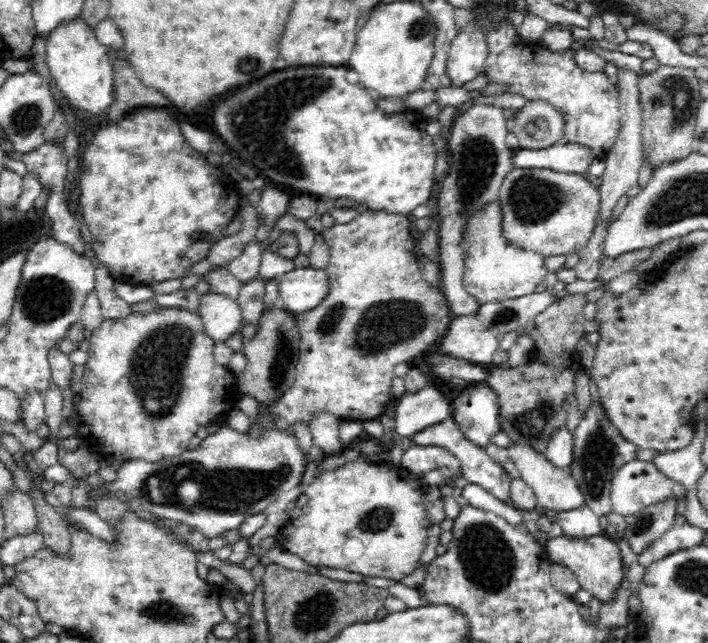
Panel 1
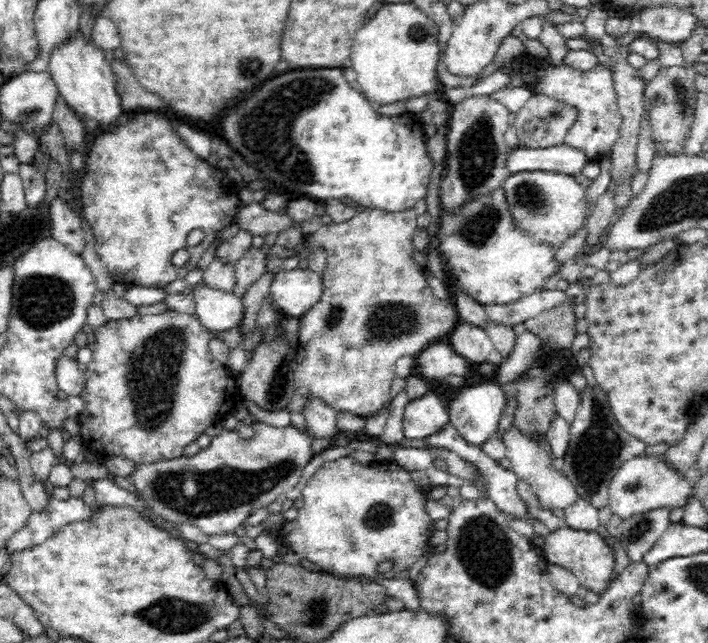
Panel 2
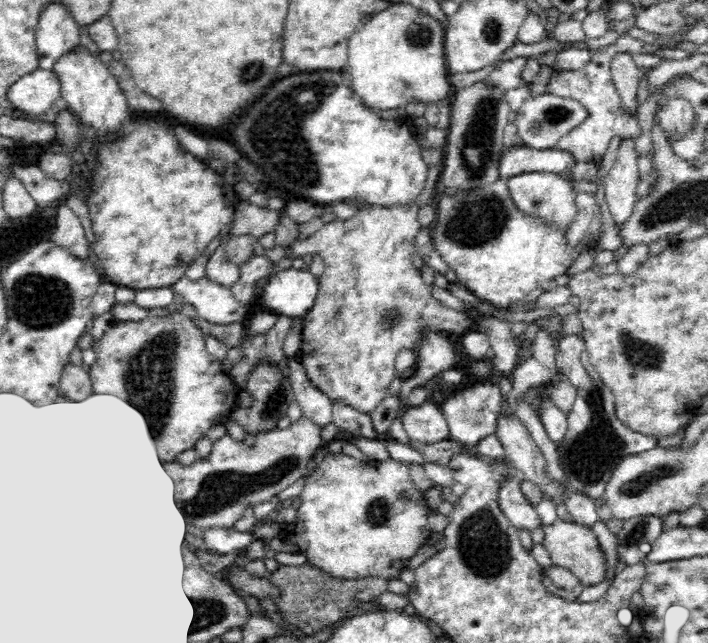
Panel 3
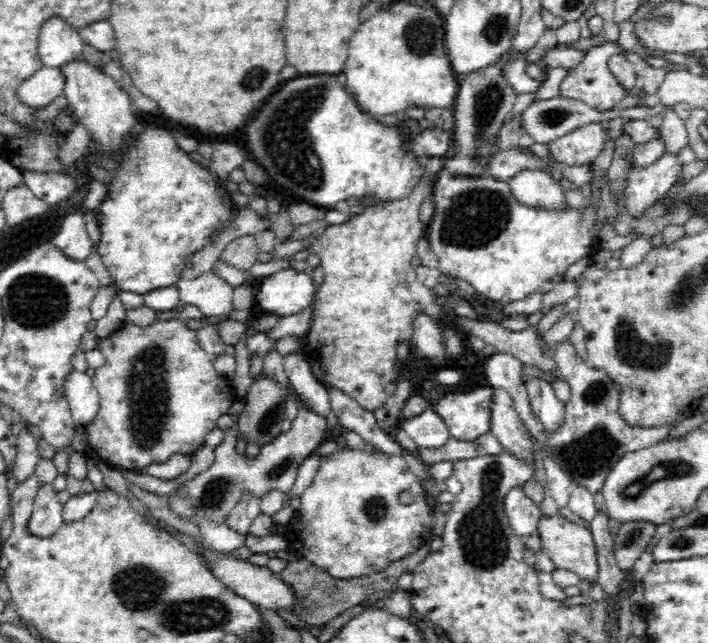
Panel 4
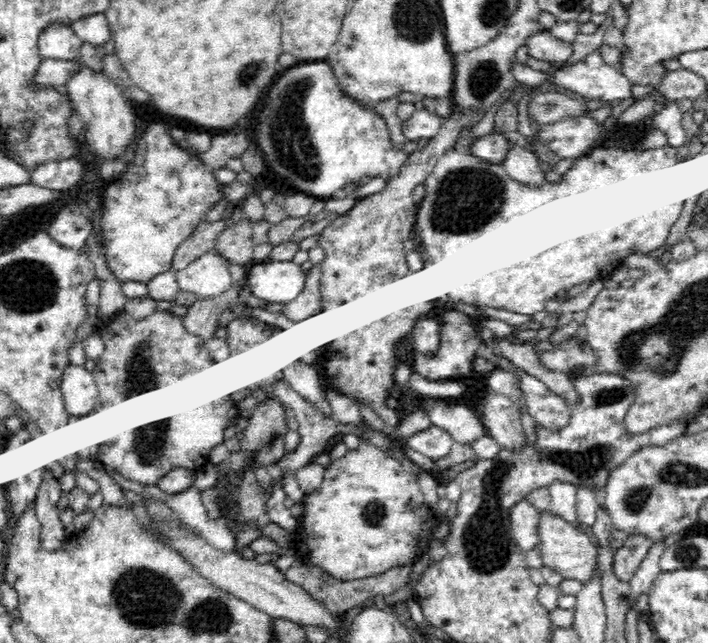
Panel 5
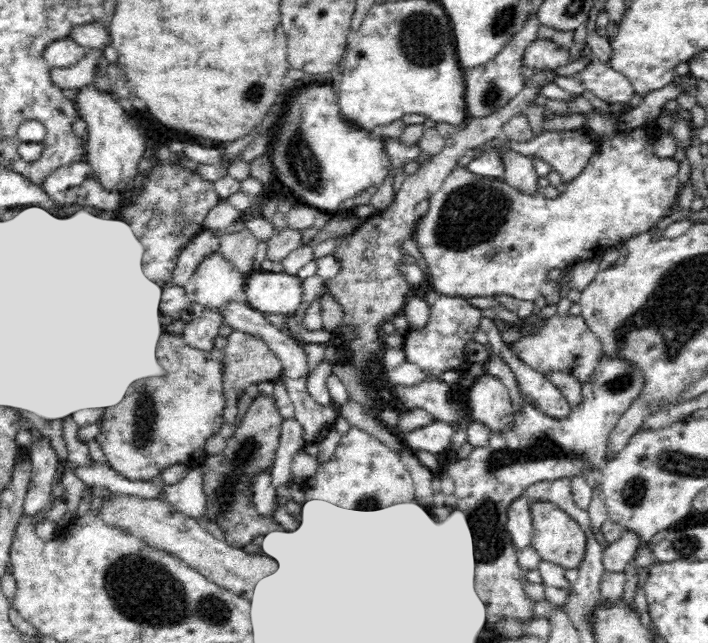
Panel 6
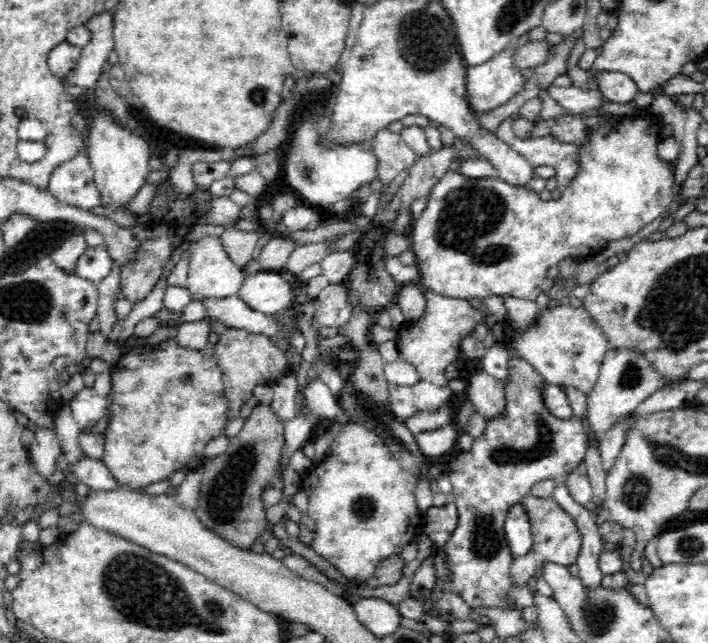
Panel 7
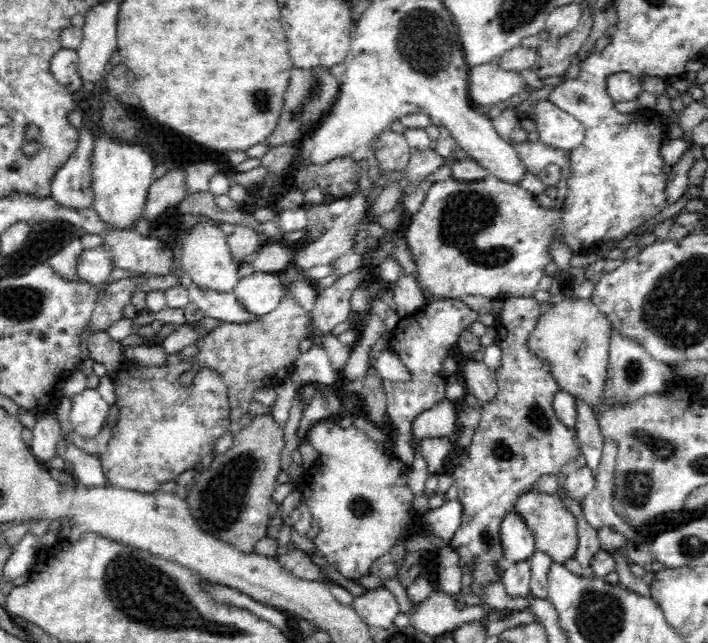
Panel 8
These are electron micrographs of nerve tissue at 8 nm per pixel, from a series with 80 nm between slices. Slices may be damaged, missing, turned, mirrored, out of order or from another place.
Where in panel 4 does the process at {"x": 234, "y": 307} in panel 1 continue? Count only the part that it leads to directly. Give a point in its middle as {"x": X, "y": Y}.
{"x": 214, "y": 298}

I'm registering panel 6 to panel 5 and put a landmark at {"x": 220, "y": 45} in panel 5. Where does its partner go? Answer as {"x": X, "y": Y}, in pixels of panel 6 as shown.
{"x": 224, "y": 56}

